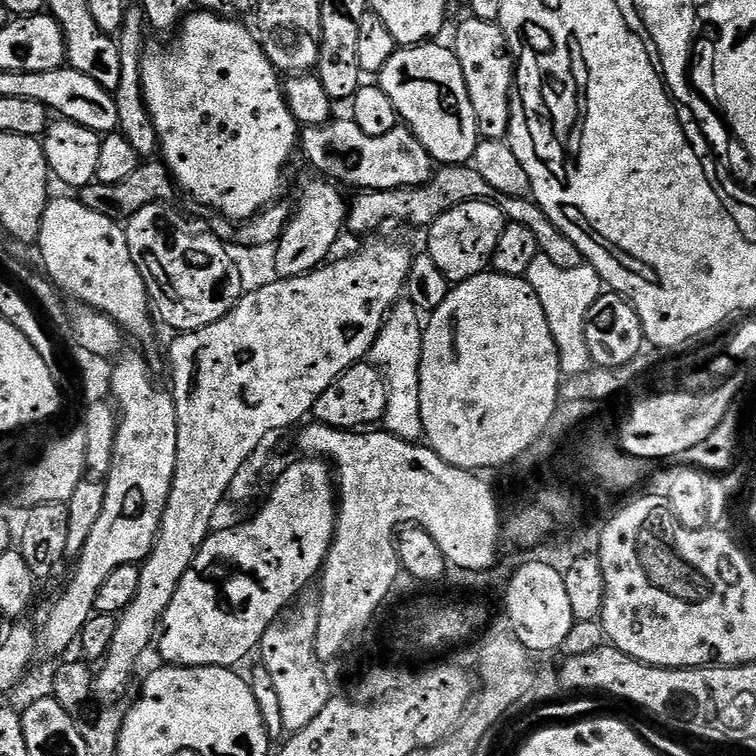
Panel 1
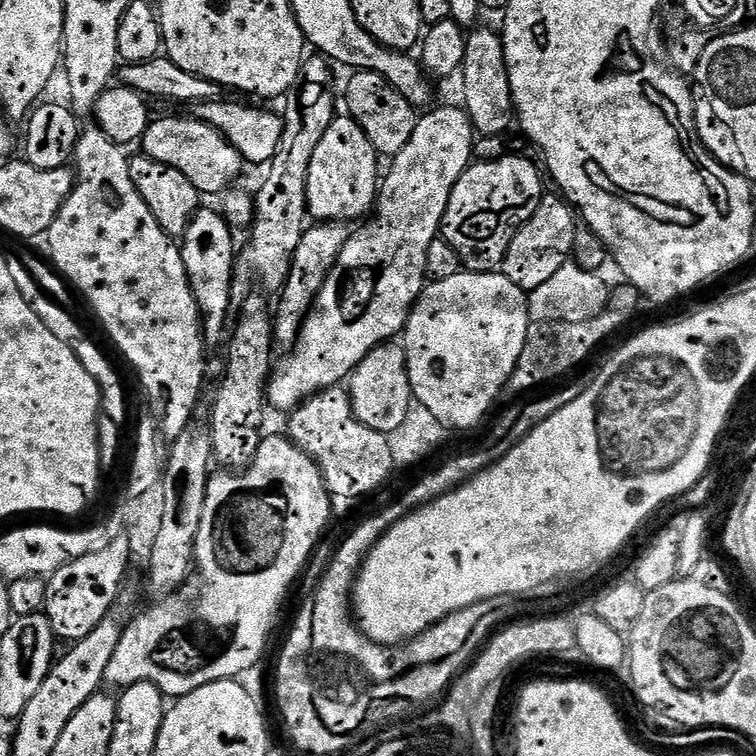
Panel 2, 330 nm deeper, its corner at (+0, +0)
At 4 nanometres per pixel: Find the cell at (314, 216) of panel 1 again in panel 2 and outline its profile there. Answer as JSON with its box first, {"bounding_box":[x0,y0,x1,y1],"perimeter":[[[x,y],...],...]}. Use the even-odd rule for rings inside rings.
{"bounding_box":[306,114,382,222],"perimeter":[[[347,114],[337,115],[336,119],[330,122],[330,130],[322,134],[322,142],[318,142],[318,150],[314,150],[314,158],[310,160],[310,174],[306,180],[309,217],[316,222],[349,222],[348,220],[356,220],[359,216],[367,217],[378,199],[378,181],[382,176],[382,168],[380,172],[376,160],[378,161],[378,153],[374,150],[370,138],[362,134],[352,117]]]}

